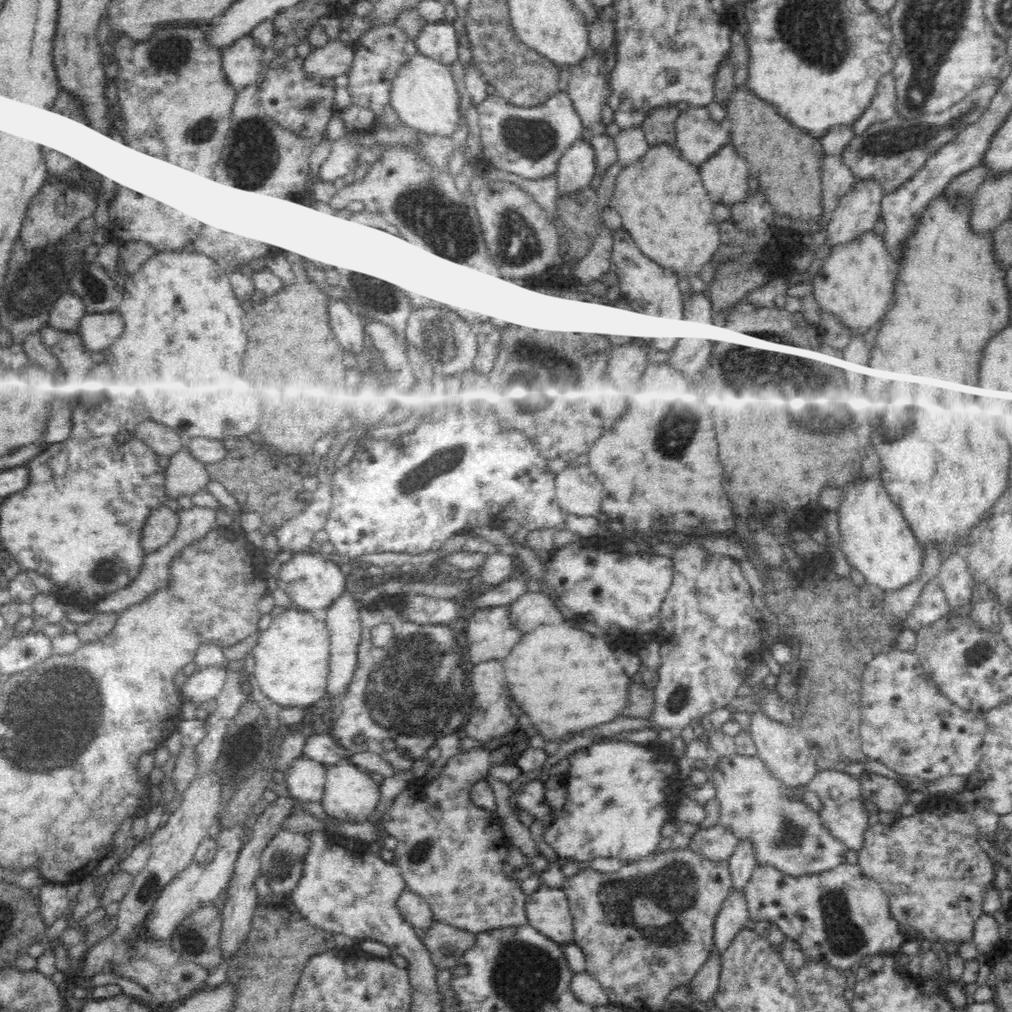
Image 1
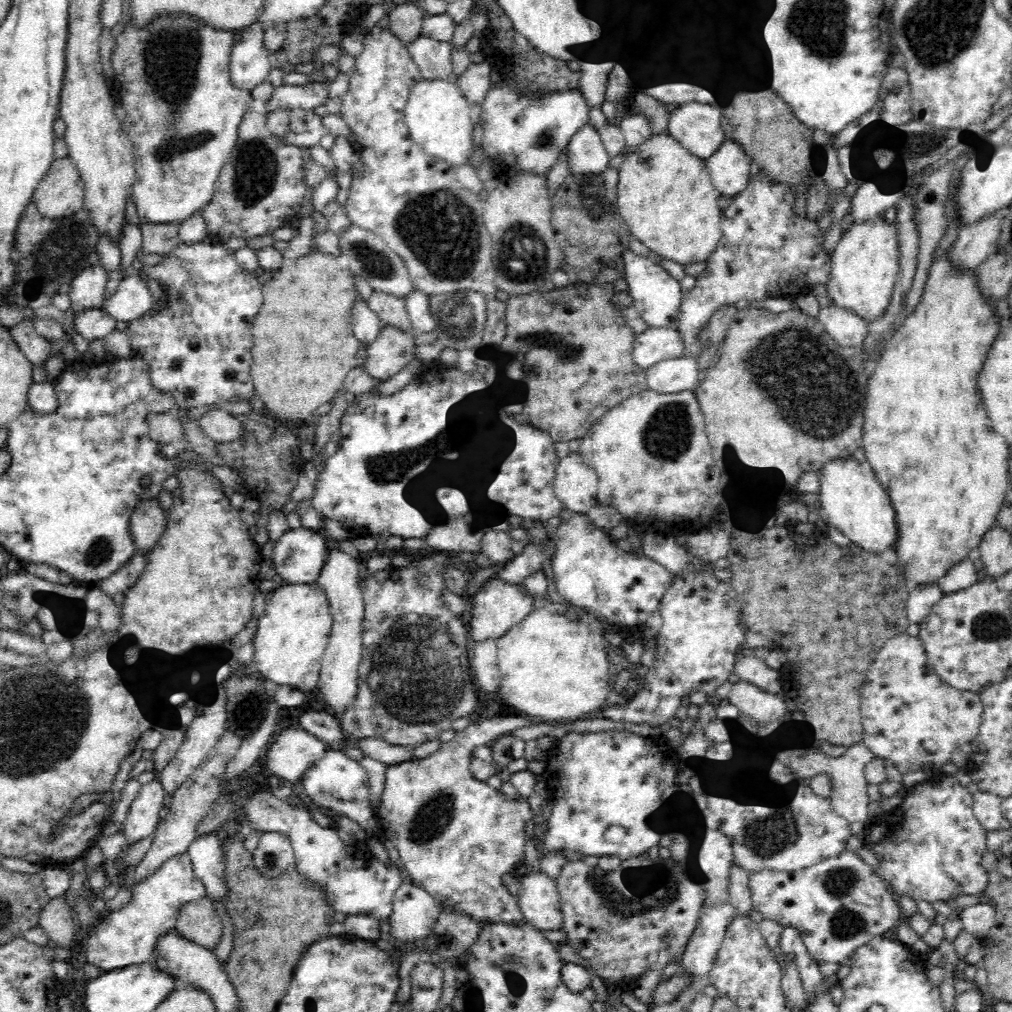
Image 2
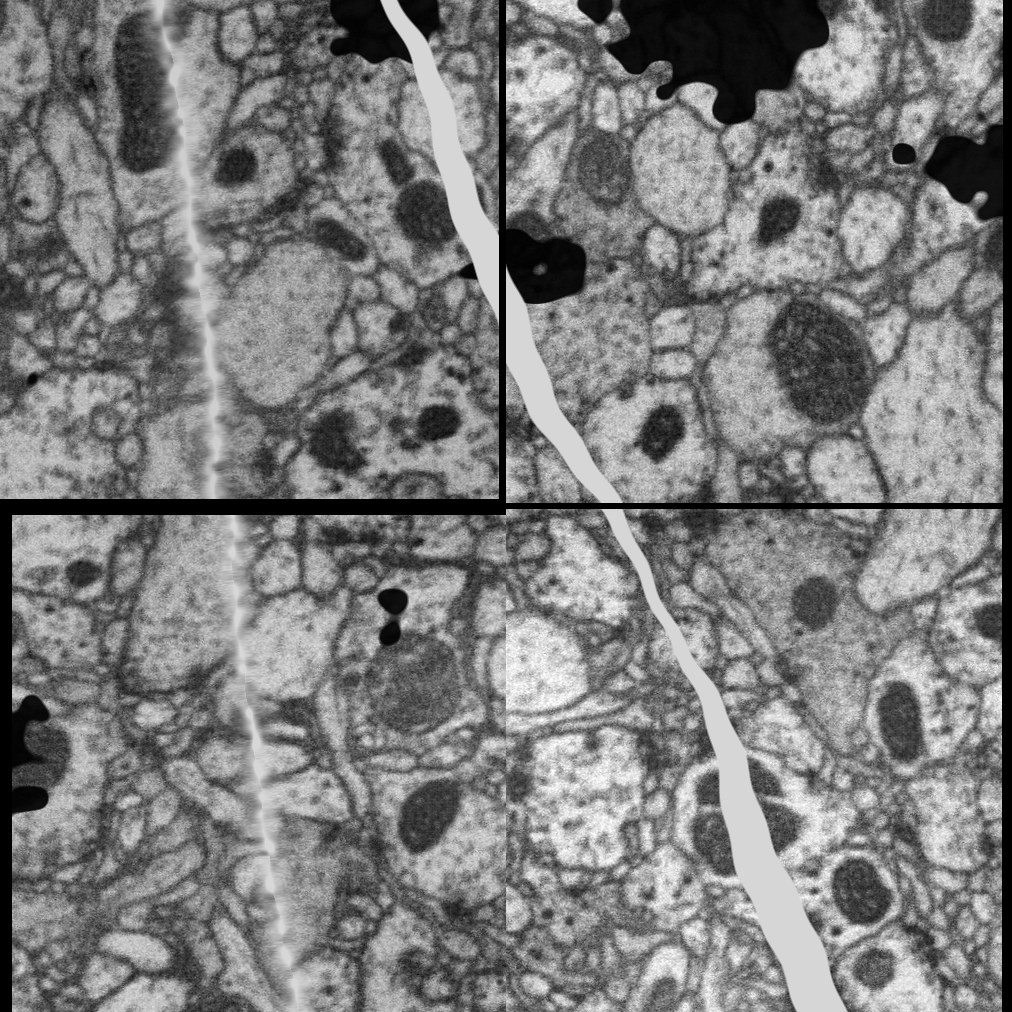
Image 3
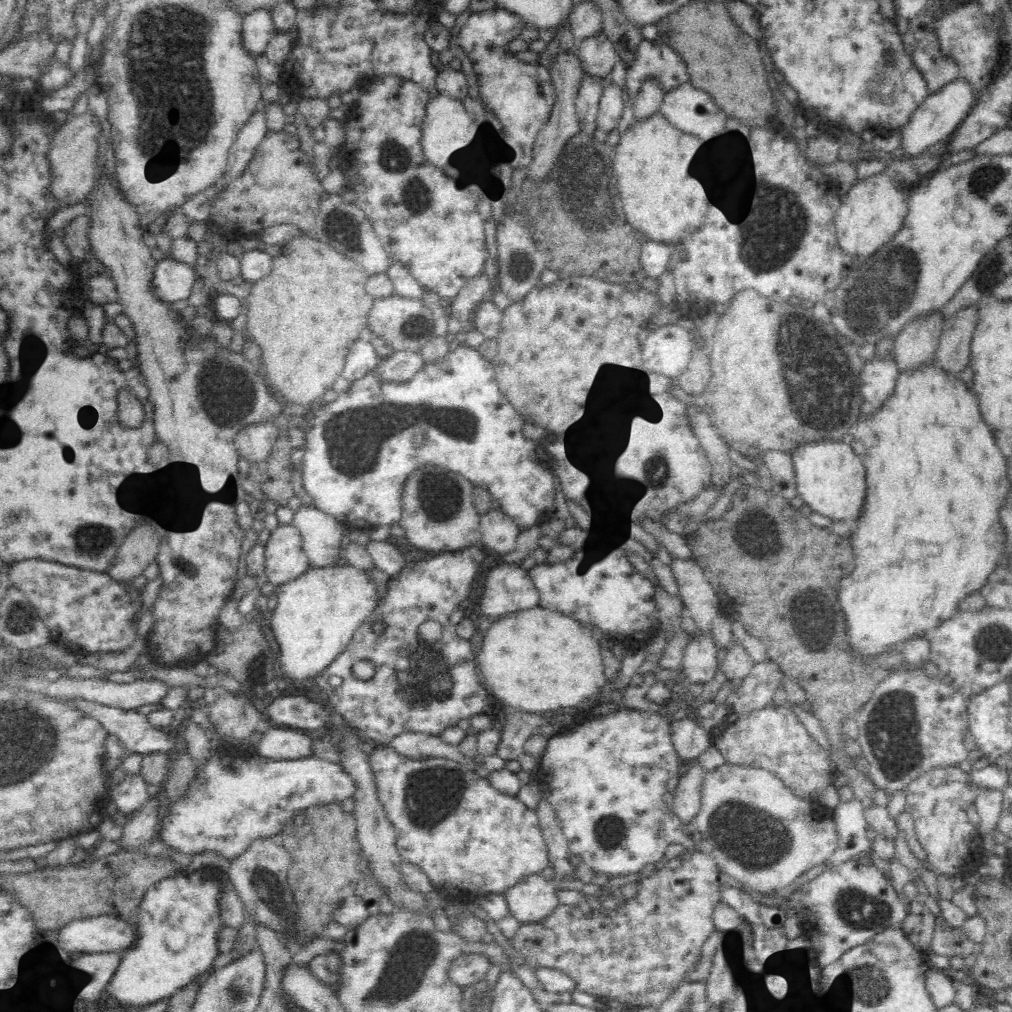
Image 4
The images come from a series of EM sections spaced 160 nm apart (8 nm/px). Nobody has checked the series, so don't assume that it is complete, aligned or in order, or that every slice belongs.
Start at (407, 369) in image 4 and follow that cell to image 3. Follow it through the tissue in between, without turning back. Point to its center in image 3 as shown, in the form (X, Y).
(348, 370)

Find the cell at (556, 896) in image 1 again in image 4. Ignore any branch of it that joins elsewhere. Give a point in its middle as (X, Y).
(531, 900)

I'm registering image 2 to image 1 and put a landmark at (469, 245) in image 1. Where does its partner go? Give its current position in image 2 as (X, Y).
(472, 262)

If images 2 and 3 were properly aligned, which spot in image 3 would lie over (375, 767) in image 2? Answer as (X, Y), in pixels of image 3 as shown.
(367, 779)

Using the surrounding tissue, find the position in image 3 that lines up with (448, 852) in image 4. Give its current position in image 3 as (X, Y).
(440, 863)

